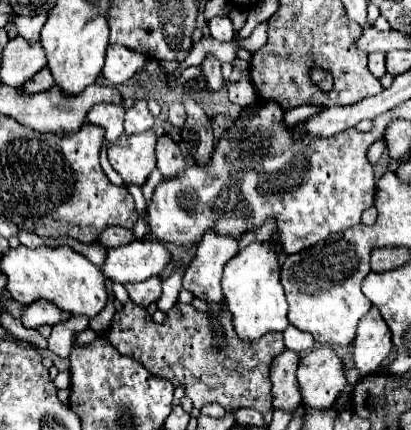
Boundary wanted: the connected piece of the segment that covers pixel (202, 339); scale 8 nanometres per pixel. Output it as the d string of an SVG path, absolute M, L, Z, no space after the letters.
M128 302L116 312L106 338L120 354L138 360L150 374L154 372L154 376L164 378L174 386L182 386L198 410L204 404L218 402L226 412L254 408L260 414L266 414L272 410L270 364L286 350L282 334L272 332L258 340L258 344L242 344L230 328L226 310L222 312L222 324L226 324L226 352L214 352L214 348L210 348L210 326L206 324L204 312L194 310L190 304L176 304L166 314L164 322L156 324L142 306Z

